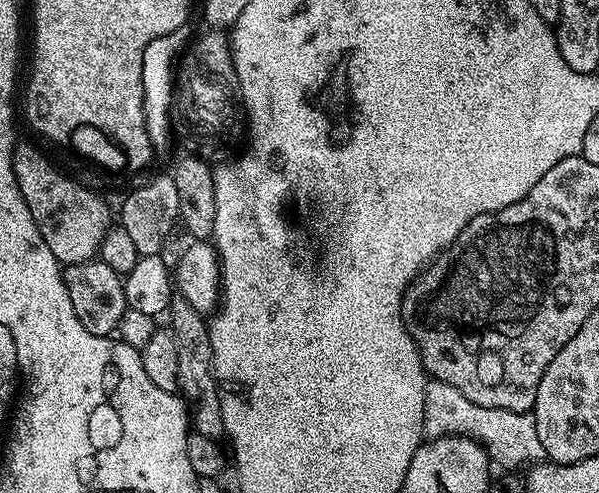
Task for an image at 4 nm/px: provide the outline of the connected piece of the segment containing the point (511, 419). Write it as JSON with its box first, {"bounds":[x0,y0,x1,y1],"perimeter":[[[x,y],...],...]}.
{"bounds":[424,380,545,471],"perimeter":[[[427,380],[424,393],[425,438],[462,436],[470,437],[485,449],[493,464],[498,464],[504,471],[516,471],[541,462],[545,458],[543,444],[537,434],[536,419],[533,412],[506,411],[503,408],[480,407],[465,398],[456,387],[451,387],[442,380]]]}

